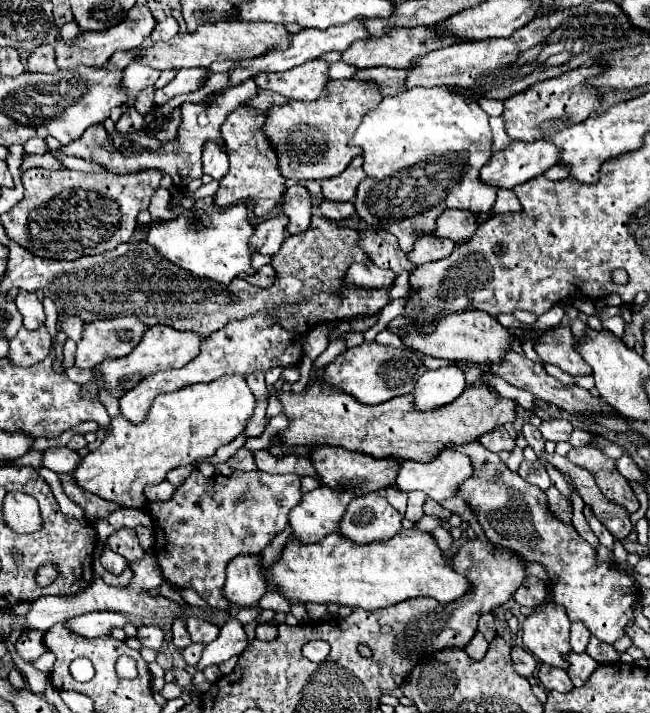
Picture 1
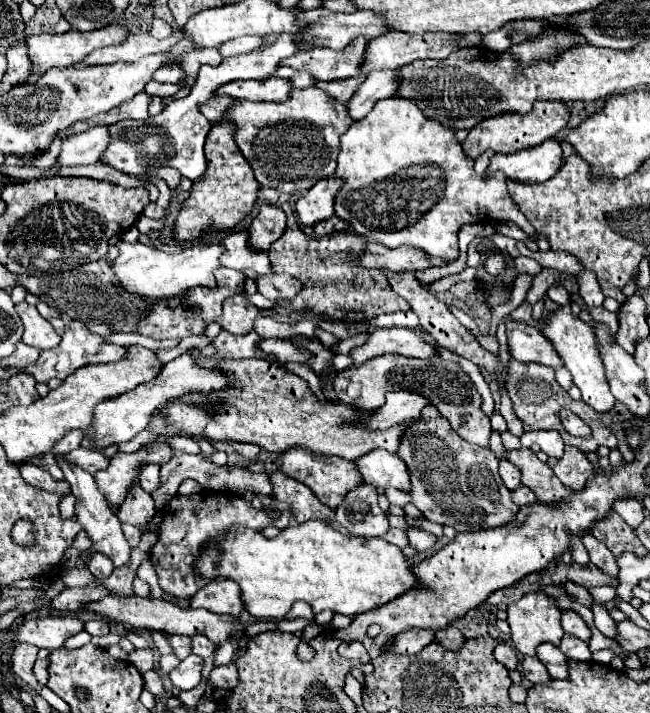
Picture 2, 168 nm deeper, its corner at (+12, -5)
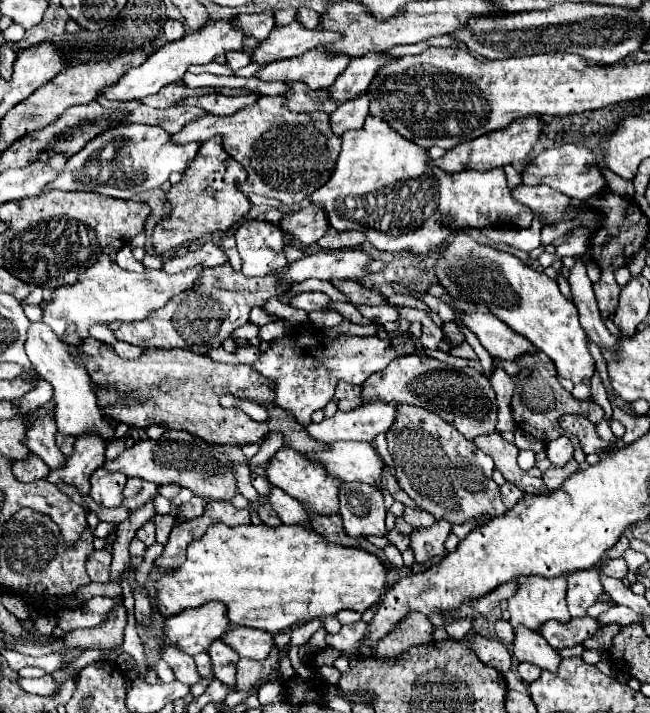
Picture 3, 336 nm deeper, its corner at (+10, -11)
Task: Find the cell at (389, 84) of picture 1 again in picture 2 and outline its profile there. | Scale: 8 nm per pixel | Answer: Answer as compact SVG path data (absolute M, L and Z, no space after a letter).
M356 75L356 77L350 77L350 79L328 81L328 83L324 83L324 81L316 81L314 85L316 85L318 89L324 89L332 99L336 99L336 101L340 101L340 103L346 103L346 101L354 95L354 91L360 87L362 81L364 81L364 75L362 75L362 77Z

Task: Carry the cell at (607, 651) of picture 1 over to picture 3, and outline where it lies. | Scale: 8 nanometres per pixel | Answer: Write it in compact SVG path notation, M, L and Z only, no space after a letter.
M586 617L586 619L572 619L568 625L548 623L548 627L542 629L542 635L554 649L566 649L580 645L582 641L592 637L598 629L602 629L602 623L596 621L596 617Z

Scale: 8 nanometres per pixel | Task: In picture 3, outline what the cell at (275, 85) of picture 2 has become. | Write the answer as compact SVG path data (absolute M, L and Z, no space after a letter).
M212 93L212 95L202 95L202 97L188 97L180 101L180 105L196 105L206 109L210 115L234 115L242 107L250 107L252 103L258 101L260 95L236 95L228 97L222 93Z

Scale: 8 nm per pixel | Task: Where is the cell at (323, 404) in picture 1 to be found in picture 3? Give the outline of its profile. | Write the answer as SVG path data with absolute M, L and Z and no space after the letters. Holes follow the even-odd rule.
M94 337L84 339L80 345L86 355L90 353L90 363L86 369L90 379L102 387L96 391L98 405L116 421L146 429L150 425L164 425L166 429L186 431L206 443L216 445L248 445L264 443L270 433L282 433L284 445L296 451L324 451L328 445L312 439L308 431L282 407L274 405L274 381L254 371L248 365L228 365L216 363L210 357L202 357L194 351L144 351L138 359L126 361L108 349L102 341ZM234 395L238 399L250 399L268 411L266 421L250 419L238 407L222 407L220 397Z

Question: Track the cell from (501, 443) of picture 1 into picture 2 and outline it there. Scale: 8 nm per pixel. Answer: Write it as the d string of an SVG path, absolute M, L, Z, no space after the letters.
M382 355L374 357L360 367L348 367L340 373L336 373L334 379L334 391L342 403L348 403L362 411L374 411L384 405L384 395L388 391L414 391L422 397L430 399L430 403L436 405L436 409L450 421L452 429L466 439L468 443L486 447L490 441L490 419L480 409L482 399L470 381L470 377L462 371L462 367L456 361L444 361L442 357L432 359L412 359L402 355Z

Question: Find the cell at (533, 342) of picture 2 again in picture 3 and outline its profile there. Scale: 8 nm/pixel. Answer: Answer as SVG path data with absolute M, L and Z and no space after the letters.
M464 311L458 313L464 325L478 335L480 343L488 349L492 357L514 361L522 355L536 355L538 349L532 343L526 343L522 335L510 331L506 323L486 311Z

